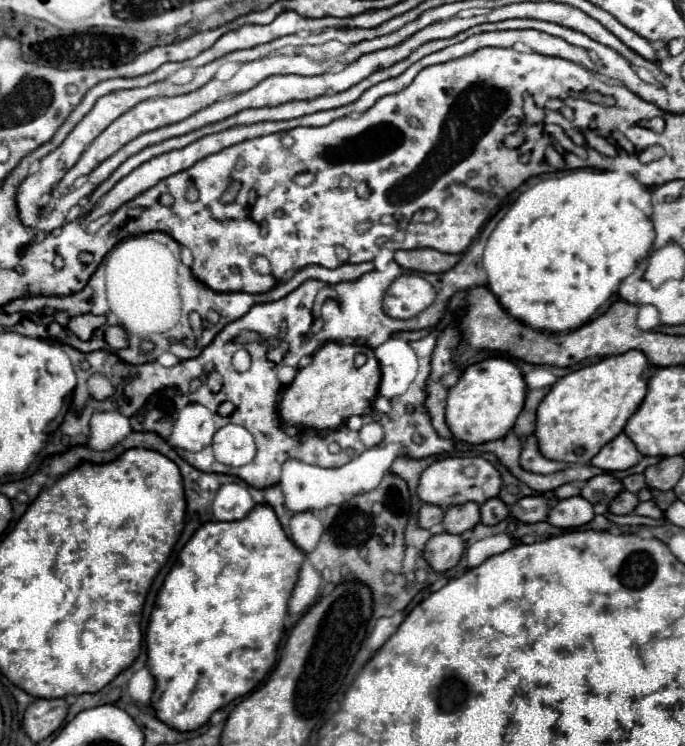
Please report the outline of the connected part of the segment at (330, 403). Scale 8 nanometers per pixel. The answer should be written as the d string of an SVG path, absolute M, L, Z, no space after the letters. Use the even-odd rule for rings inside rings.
M324 344L306 368L300 368L298 376L290 386L284 388L278 404L280 418L284 424L316 428L316 430L334 430L344 424L354 414L364 414L364 410L378 396L380 386L380 364L374 356L374 350L360 344ZM364 354L366 362L362 366L354 364L354 356Z

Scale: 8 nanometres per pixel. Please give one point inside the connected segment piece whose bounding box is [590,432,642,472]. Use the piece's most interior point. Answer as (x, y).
(619, 454)

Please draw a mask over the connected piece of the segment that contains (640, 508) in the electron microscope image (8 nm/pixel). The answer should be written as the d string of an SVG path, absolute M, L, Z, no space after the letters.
M650 500L650 502L640 502L634 510L634 514L640 514L640 516L650 516L650 518L664 518L664 512Z

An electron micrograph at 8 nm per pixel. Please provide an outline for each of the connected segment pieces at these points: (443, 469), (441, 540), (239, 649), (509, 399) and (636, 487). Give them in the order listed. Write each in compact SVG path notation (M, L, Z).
M464 456L464 458L440 458L436 462L432 462L422 478L420 478L420 486L418 486L418 496L428 502L428 504L438 504L442 508L448 506L456 506L456 504L464 504L464 502L478 502L482 504L484 500L490 500L494 496L498 496L502 488L502 476L500 472L482 456Z
M442 532L432 536L426 542L424 558L436 572L446 572L458 564L458 560L464 554L464 548L466 548L466 542L462 540L462 536Z
M256 504L242 520L206 522L194 532L194 536L182 548L176 566L170 570L170 574L166 576L166 580L164 580L164 584L162 584L158 596L156 596L156 604L154 604L154 610L150 614L150 624L148 624L148 632L146 632L148 668L150 668L152 676L156 678L156 690L154 690L150 704L152 704L152 708L156 710L156 716L162 722L166 722L170 728L176 728L176 730L194 730L194 728L206 724L208 718L212 716L212 712L230 704L234 698L250 694L254 688L257 688L264 681L268 672L272 670L272 666L276 664L278 642L282 638L284 616L288 612L288 598L292 596L292 588L298 580L298 572L300 572L302 562L304 562L304 552L298 546L294 546L294 542L286 536L274 508L268 506L268 504Z
M492 356L482 362L470 364L456 386L448 392L448 404L446 404L446 422L454 434L456 440L464 440L468 444L482 444L490 440L498 440L506 436L524 406L526 400L526 382L510 358L504 356Z
M632 474L632 476L626 476L622 480L624 484L624 490L630 490L634 494L638 494L642 488L646 488L646 482L644 482L644 474Z

